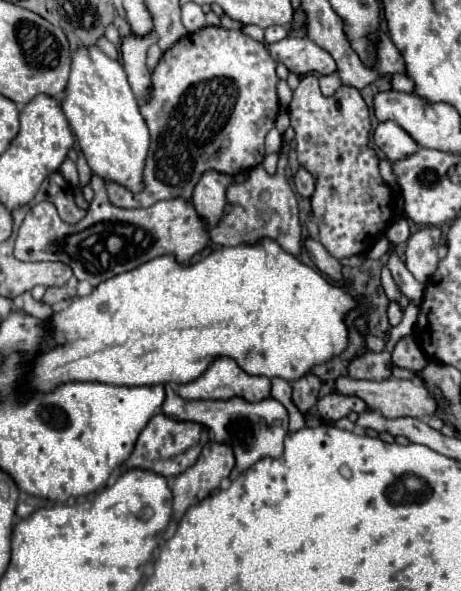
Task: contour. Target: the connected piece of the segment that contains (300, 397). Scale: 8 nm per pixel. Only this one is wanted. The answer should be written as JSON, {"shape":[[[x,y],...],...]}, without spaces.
{"shape":[[[308,372],[306,376],[302,376],[300,380],[296,380],[292,384],[294,388],[294,394],[292,394],[292,400],[294,404],[300,408],[302,414],[306,414],[308,410],[314,408],[316,404],[316,396],[318,396],[318,390],[320,390],[320,378],[314,376],[312,372]]]}

